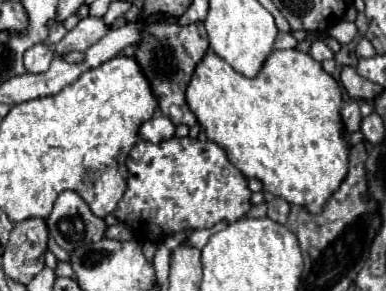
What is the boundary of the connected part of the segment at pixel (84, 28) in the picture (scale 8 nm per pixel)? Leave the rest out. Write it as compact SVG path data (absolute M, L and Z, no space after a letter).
M85 17L77 23L75 29L67 31L67 35L55 45L55 55L63 57L71 51L87 51L93 43L97 43L109 27L99 17Z

